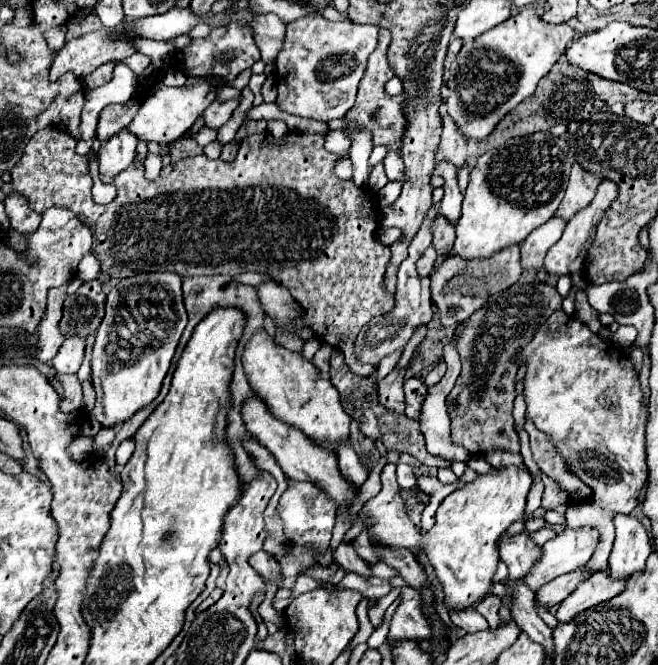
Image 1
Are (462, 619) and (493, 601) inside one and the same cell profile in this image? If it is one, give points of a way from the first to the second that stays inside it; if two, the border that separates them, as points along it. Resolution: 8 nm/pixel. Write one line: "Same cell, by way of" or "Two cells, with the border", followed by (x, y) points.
Two cells, with the border (476, 607), (477, 612), (479, 612), (479, 614), (482, 614), (488, 620), (488, 629)

